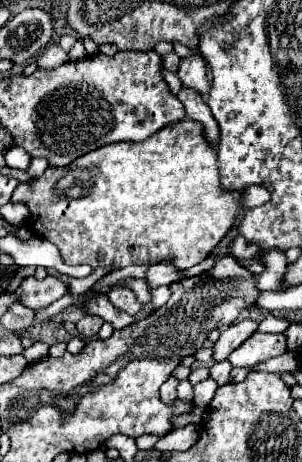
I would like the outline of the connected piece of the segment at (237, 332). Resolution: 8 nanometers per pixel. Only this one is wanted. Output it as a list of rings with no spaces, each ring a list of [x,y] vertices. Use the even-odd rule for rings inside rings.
[[[243,320],[243,322],[235,322],[233,326],[229,326],[227,330],[221,332],[219,340],[213,344],[213,360],[221,362],[225,360],[237,346],[241,346],[241,342],[245,338],[249,338],[253,332],[257,330],[257,322],[253,320]]]

